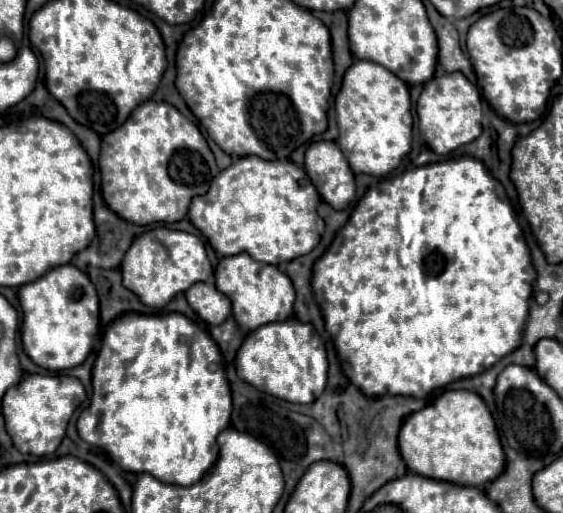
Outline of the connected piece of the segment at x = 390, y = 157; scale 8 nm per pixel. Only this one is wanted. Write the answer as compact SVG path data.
M356 59L352 67L346 71L340 93L336 95L336 121L340 129L340 137L336 143L342 149L354 173L386 175L392 169L396 169L412 149L412 113L408 85L378 63Z

